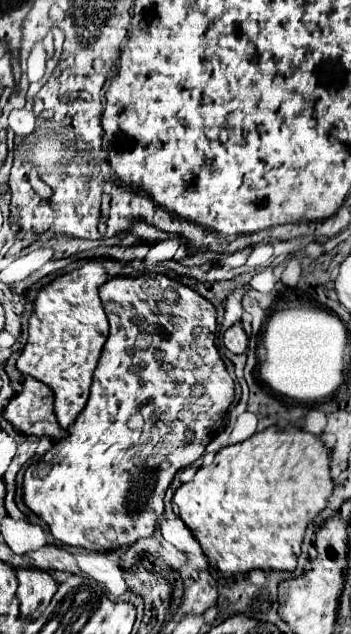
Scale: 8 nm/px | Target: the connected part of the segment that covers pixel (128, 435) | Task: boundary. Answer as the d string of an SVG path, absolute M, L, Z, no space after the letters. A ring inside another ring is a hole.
M143 275L143 277L113 277L109 279L103 287L101 287L101 301L105 307L105 313L109 317L109 339L103 347L99 365L93 373L93 385L91 385L91 395L89 395L89 403L85 405L85 409L79 413L79 417L75 419L75 423L67 429L69 435L63 441L57 441L43 457L35 459L35 463L31 463L25 471L23 477L23 501L25 505L39 515L51 529L51 535L61 541L63 545L73 545L73 547L83 547L87 551L115 551L121 547L131 547L137 539L141 537L151 537L157 525L157 519L163 515L163 495L167 491L167 487L171 485L175 473L187 465L193 465L205 451L205 447L215 439L215 435L221 431L223 427L223 415L229 409L229 405L233 403L235 397L235 385L233 379L229 377L217 349L215 349L215 309L213 305L203 299L197 291L187 289L185 285L171 281L165 275ZM133 413L141 413L143 417L143 427L139 429L131 429L127 425L129 417Z

